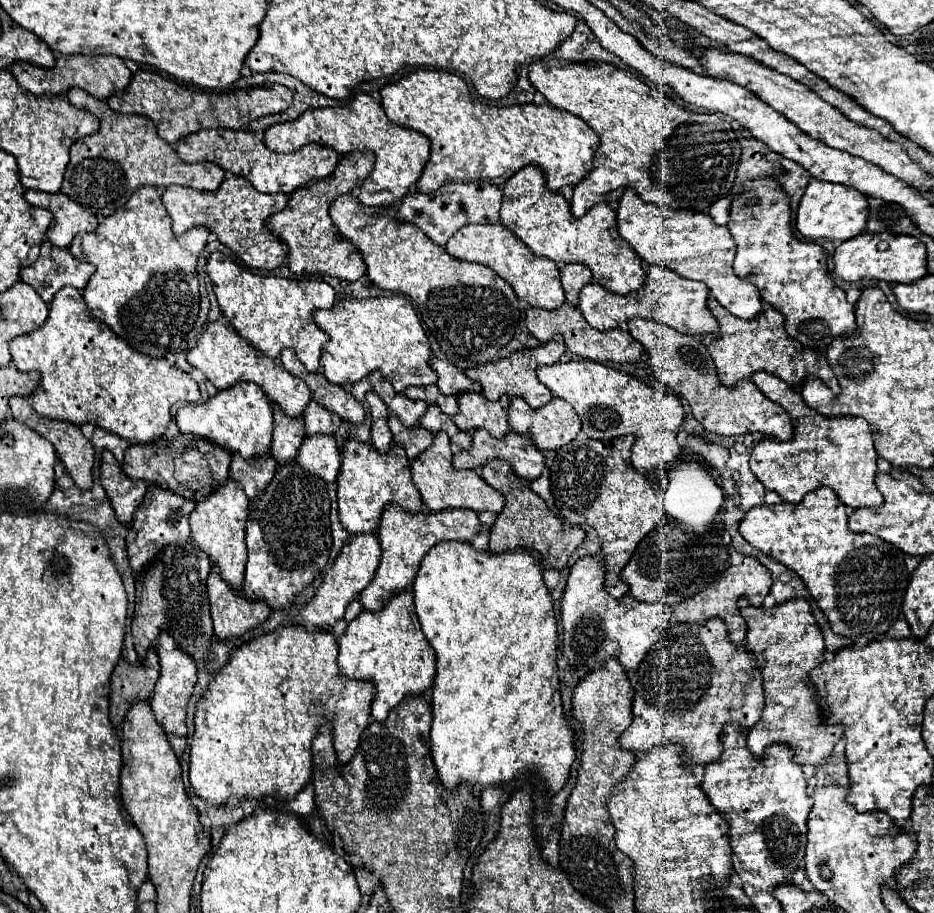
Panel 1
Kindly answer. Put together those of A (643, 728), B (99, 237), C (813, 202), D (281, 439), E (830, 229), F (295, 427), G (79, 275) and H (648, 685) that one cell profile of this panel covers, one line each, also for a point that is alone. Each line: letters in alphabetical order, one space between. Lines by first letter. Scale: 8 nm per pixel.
A H
B
C E
D F
G

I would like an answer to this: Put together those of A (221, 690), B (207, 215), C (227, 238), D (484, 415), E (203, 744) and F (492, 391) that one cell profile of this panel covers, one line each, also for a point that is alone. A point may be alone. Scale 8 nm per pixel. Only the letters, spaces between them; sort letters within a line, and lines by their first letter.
A E
B C
D
F

